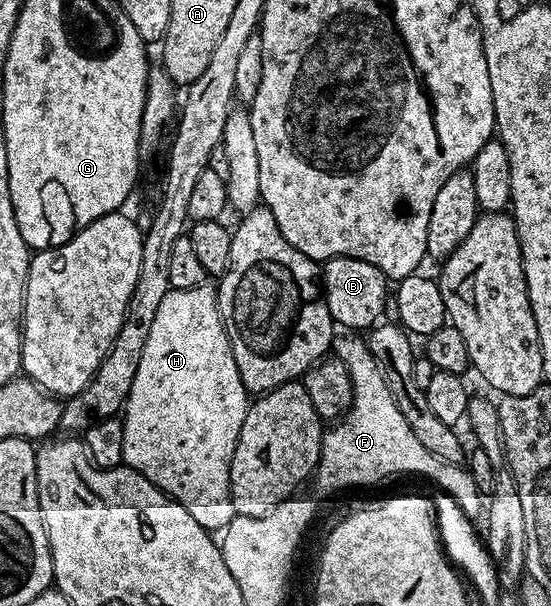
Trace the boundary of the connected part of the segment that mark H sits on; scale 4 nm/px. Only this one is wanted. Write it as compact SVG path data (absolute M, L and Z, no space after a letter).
M207 282L195 288L171 288L156 310L148 342L144 342L140 370L136 370L136 378L132 378L132 390L121 417L124 426L123 465L135 468L171 500L182 504L207 532L221 533L236 515L230 497L230 467L247 407L248 393L240 378L240 370L236 370L236 358L218 309L217 287Z

